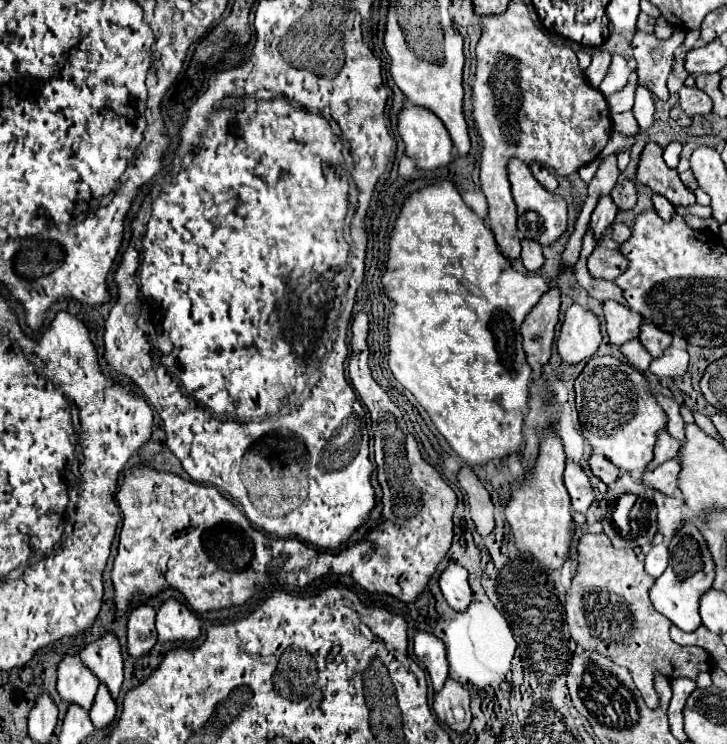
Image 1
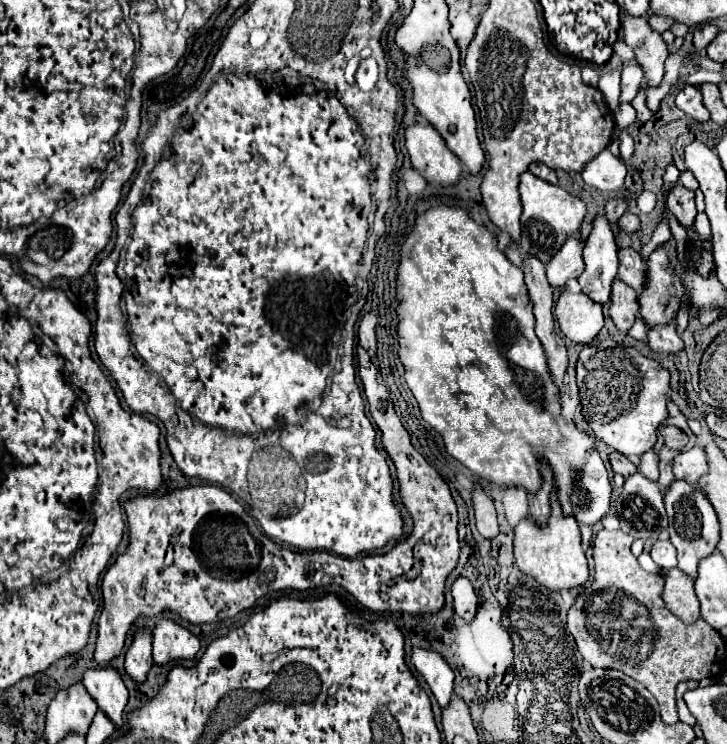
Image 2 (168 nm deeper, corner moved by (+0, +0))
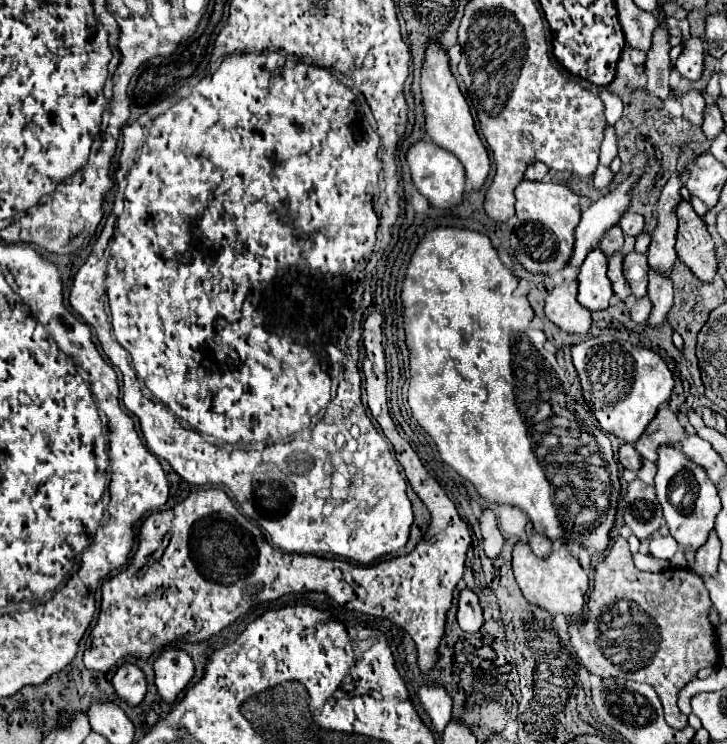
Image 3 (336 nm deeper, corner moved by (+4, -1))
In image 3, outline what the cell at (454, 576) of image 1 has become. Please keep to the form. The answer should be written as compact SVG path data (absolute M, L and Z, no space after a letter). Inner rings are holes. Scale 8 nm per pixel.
M468 588L462 590L460 598L458 598L458 624L464 632L470 632L470 634L480 632L480 628L484 624L482 606L478 602L478 596Z

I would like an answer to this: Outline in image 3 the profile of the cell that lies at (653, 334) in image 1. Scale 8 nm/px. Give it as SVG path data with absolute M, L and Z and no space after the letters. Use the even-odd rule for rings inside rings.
M674 172L670 176L670 180L666 182L660 200L656 204L656 220L658 226L652 232L652 242L648 246L648 264L652 268L656 268L658 272L670 272L676 260L676 250L674 250L674 242L676 242L676 228L678 228L678 220L676 220L676 206L680 204L682 196L680 196L680 188L684 186L680 182L682 172Z

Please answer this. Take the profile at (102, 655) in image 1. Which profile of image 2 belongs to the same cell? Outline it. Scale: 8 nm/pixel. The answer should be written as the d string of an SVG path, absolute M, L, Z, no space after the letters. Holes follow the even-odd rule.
M92 667L84 671L82 679L88 693L96 699L98 707L110 717L110 721L120 727L124 717L124 707L128 703L128 689L118 673L112 667Z

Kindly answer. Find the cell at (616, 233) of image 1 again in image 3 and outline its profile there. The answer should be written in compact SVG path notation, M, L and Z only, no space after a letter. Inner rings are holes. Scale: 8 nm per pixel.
M626 212L624 218L620 220L620 228L624 230L624 234L638 236L638 234L642 234L646 230L644 216L642 214L636 214L636 212Z

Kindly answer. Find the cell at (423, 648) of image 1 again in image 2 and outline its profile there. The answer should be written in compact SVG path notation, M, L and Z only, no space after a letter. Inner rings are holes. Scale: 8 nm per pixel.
M416 647L412 653L412 665L422 673L430 691L434 693L436 701L440 703L440 707L446 707L452 697L454 673L452 673L450 665L444 661L444 657L436 651Z

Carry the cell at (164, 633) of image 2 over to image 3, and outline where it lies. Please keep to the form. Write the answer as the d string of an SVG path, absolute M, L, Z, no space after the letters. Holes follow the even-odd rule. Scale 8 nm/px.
M168 648L160 658L154 662L156 672L156 688L164 702L176 702L178 694L188 686L194 676L192 658L176 648Z

